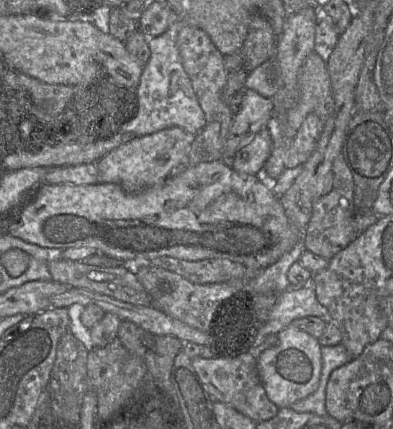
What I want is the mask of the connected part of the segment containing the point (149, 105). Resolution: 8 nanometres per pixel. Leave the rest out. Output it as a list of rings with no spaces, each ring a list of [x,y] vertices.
[[[180,21],[173,22],[167,31],[156,37],[149,37],[150,58],[143,68],[139,84],[135,90],[138,99],[136,116],[125,123],[120,132],[128,132],[142,137],[160,130],[179,127],[194,137],[207,125],[193,90],[192,83],[185,72],[177,49]]]

